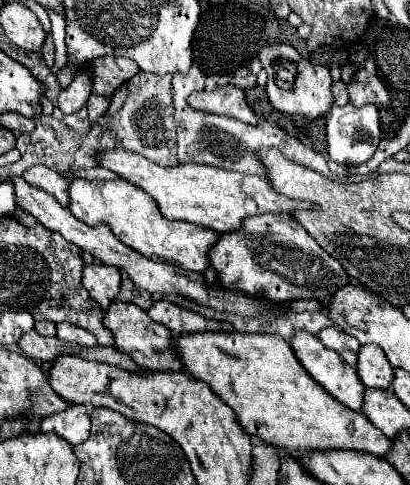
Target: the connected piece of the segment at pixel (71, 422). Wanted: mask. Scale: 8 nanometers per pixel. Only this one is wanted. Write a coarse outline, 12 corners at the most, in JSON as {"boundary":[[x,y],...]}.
{"boundary":[[73,403],[45,417],[41,433],[53,431],[77,445],[89,437],[89,409]]}

